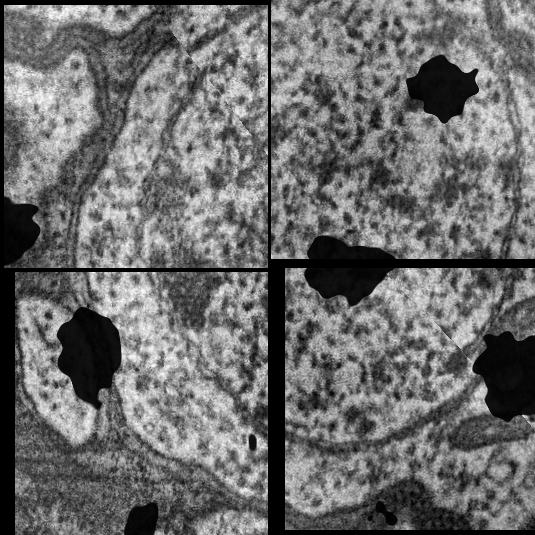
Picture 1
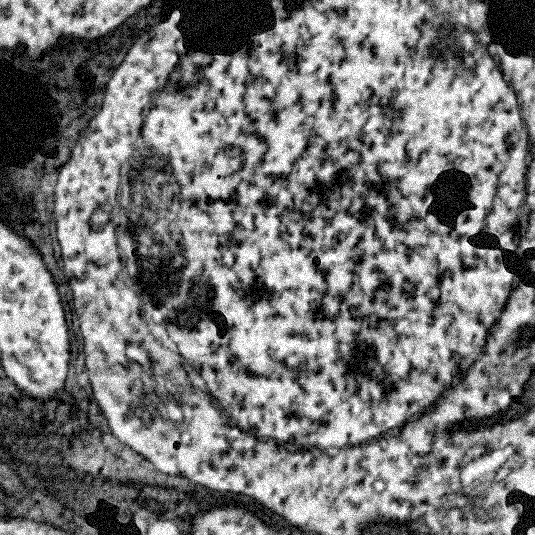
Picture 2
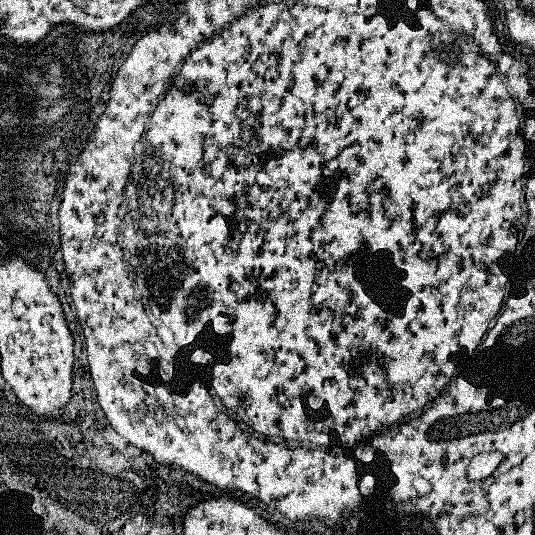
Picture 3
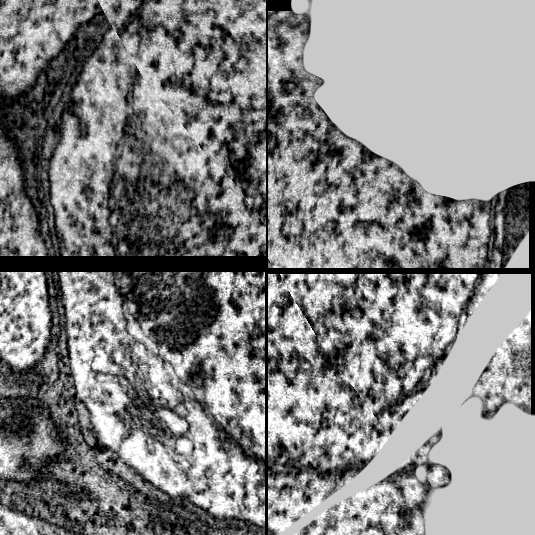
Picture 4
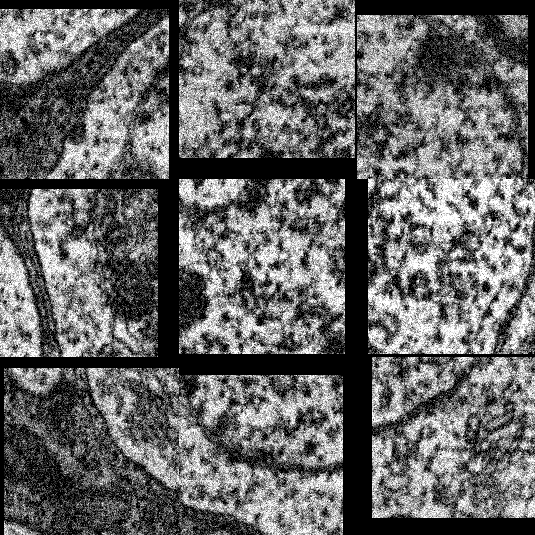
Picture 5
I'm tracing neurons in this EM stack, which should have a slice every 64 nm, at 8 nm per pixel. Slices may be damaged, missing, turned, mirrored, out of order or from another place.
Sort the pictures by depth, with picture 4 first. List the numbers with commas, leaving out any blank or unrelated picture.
4, 5, 2, 3, 1

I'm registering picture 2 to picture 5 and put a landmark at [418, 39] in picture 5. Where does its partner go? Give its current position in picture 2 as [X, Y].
[425, 24]

